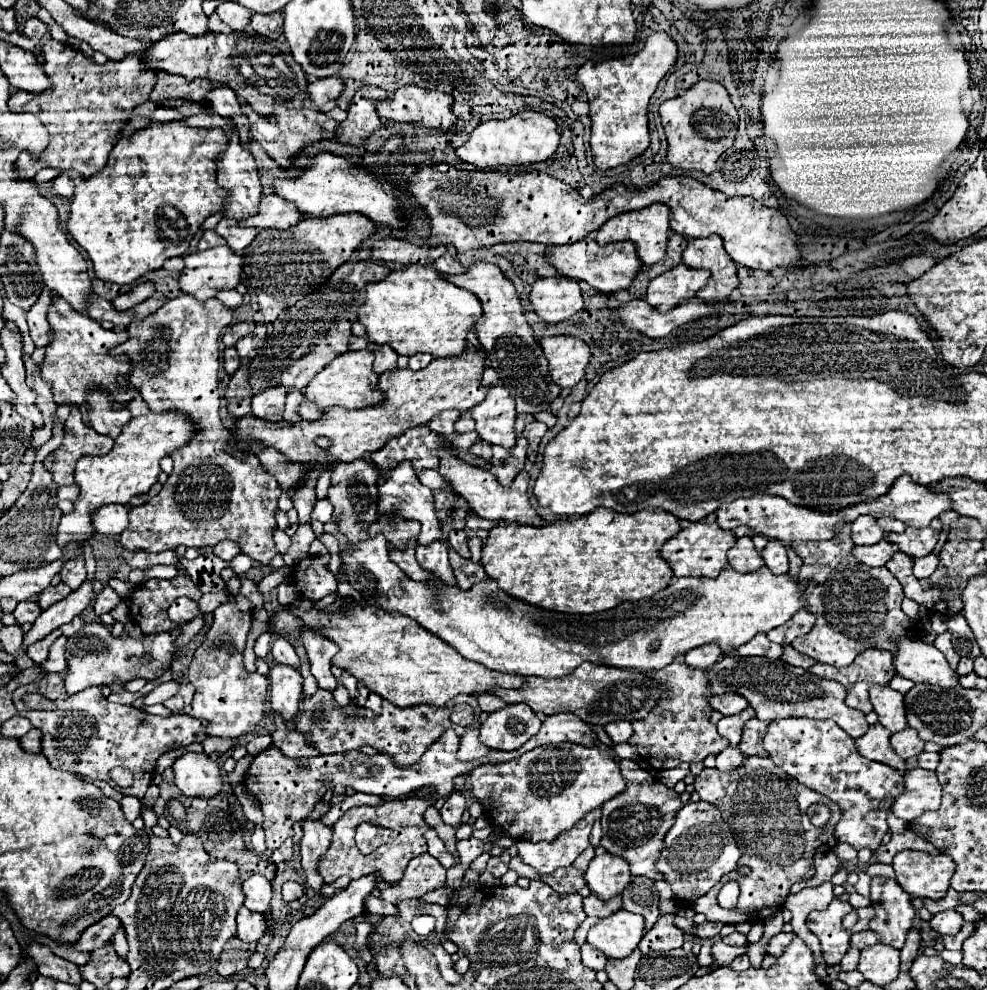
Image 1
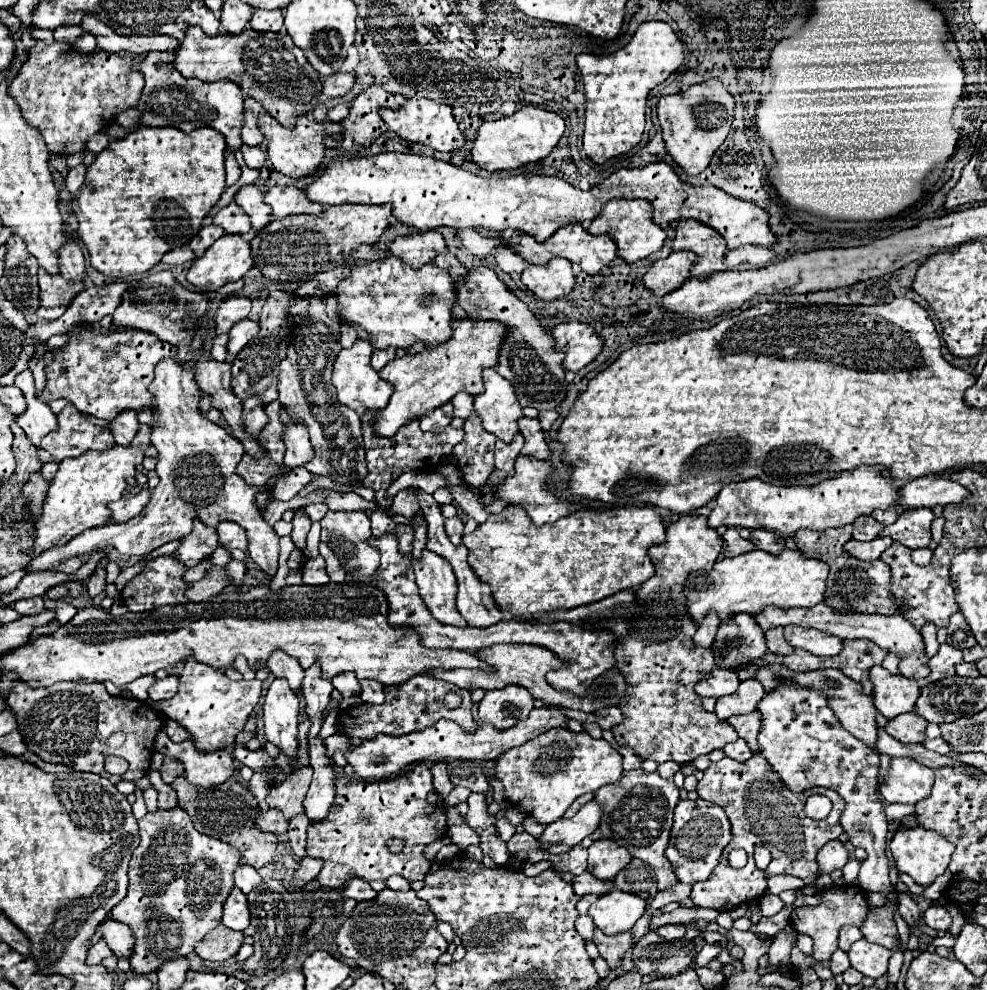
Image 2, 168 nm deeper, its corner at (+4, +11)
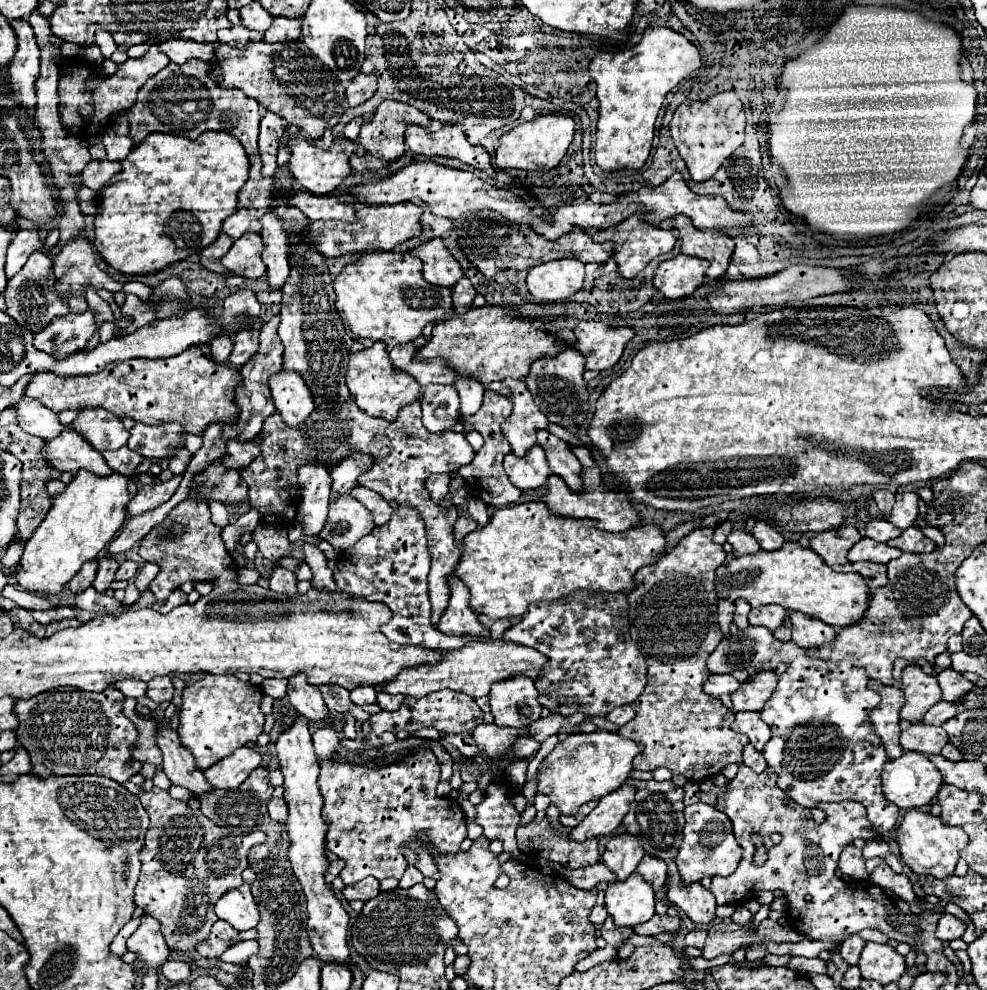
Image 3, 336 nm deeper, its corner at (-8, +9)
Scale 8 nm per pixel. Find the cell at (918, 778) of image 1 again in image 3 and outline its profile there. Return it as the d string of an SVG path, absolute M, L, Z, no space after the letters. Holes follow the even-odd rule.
M903 752L897 760L889 760L883 766L883 794L897 804L903 810L911 810L911 808L921 808L931 804L931 800L935 798L935 794L939 792L943 778L941 772L931 764L931 760L919 752Z

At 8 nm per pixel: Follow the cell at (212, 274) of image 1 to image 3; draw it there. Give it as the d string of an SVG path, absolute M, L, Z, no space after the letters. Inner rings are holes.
M247 232L233 242L231 250L221 258L221 262L231 274L245 278L261 278L265 274L261 252L263 252L261 234Z

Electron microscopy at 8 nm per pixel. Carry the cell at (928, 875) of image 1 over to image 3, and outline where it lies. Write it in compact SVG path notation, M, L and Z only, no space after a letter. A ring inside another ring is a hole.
M913 808L903 816L899 828L895 830L895 842L899 844L899 852L901 852L903 862L915 874L945 878L945 876L955 872L959 852L967 844L967 834L963 830L959 830L957 826L943 824L943 820L939 816L933 816L929 812Z

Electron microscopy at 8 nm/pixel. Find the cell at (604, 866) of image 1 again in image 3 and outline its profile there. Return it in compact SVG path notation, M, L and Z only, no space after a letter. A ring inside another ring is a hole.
M623 832L623 834L611 836L611 840L605 846L605 854L601 856L601 862L609 866L619 880L623 880L635 872L643 854L645 852L639 846L639 840L633 834Z

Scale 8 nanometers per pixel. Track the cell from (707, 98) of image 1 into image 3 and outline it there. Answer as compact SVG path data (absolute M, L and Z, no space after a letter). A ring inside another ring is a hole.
M721 92L711 96L707 102L681 104L671 120L671 138L689 168L689 174L695 182L709 180L725 158L729 158L743 144L745 114L739 98L733 92Z

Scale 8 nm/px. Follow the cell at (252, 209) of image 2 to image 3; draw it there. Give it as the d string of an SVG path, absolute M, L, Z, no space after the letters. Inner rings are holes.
M269 210L261 218L263 230L263 242L265 242L265 252L263 252L263 262L267 266L267 282L269 290L281 290L287 276L289 276L289 260L287 260L287 236L283 234L283 222L281 218Z

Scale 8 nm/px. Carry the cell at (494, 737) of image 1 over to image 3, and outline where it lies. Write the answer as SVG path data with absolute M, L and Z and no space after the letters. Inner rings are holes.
M517 674L509 682L497 682L491 686L491 714L495 716L497 726L525 728L531 722L539 720L541 706L537 702L537 688L531 678Z

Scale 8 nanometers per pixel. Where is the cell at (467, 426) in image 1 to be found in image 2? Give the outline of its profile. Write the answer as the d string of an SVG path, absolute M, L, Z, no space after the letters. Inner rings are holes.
M461 392L461 394L457 394L455 400L451 400L451 402L453 402L453 406L455 406L455 416L459 416L459 418L471 416L471 412L473 412L473 396L471 396L471 394Z

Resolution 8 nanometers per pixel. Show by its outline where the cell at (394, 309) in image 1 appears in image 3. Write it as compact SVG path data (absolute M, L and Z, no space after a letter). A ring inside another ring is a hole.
M363 252L357 260L349 262L333 280L333 288L337 294L335 308L343 320L345 326L349 326L353 340L373 340L373 342L385 342L387 350L391 350L395 344L405 344L413 342L415 338L421 336L421 330L429 322L439 322L443 320L445 314L451 312L451 290L431 286L429 282L423 280L421 276L421 262L419 258L411 256L409 252L405 254L395 254L395 252Z

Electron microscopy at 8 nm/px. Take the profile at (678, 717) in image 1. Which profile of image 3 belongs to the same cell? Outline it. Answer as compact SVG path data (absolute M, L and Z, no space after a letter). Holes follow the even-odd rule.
M697 528L655 564L645 566L635 574L637 586L627 594L631 626L629 632L647 660L649 674L643 694L631 704L635 710L635 718L621 726L619 734L645 746L643 752L633 760L633 766L637 770L655 770L663 766L669 768L673 774L685 776L689 782L703 782L717 776L727 764L743 764L741 754L749 738L731 730L731 722L735 716L733 710L725 708L719 698L711 698L703 692L703 682L705 678L709 678L705 660L723 638L717 624L715 570L725 564L725 558L727 554L723 552L723 546L713 542L713 528Z

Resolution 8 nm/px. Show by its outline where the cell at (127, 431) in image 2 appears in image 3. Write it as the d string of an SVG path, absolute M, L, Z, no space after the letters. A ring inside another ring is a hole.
M161 422L155 426L135 424L127 446L145 458L171 458L177 448L183 448L185 428L179 422Z

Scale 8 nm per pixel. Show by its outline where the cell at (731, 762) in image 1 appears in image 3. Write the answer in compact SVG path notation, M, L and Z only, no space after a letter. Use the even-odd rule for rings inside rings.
M751 744L745 746L745 750L743 750L743 760L745 760L745 766L749 766L753 772L763 772L763 770L767 768L763 754L757 752Z

